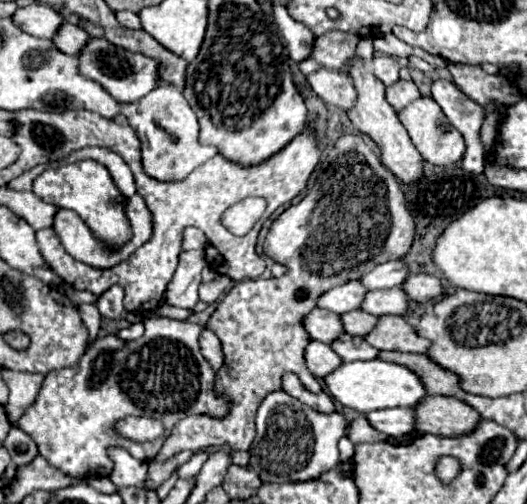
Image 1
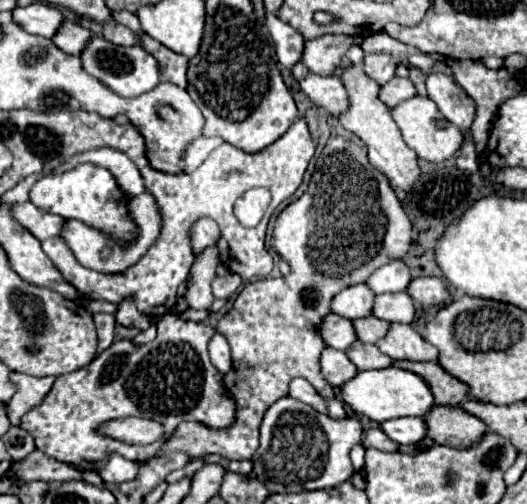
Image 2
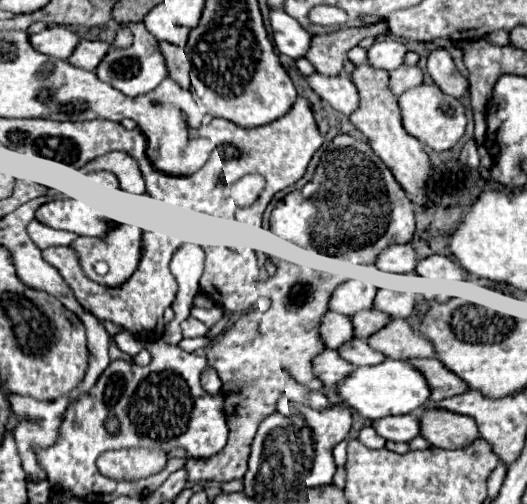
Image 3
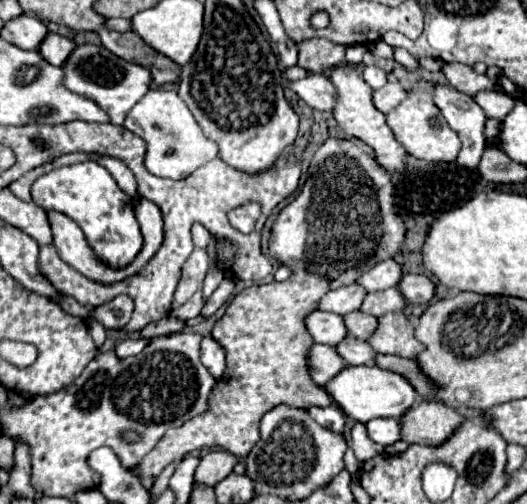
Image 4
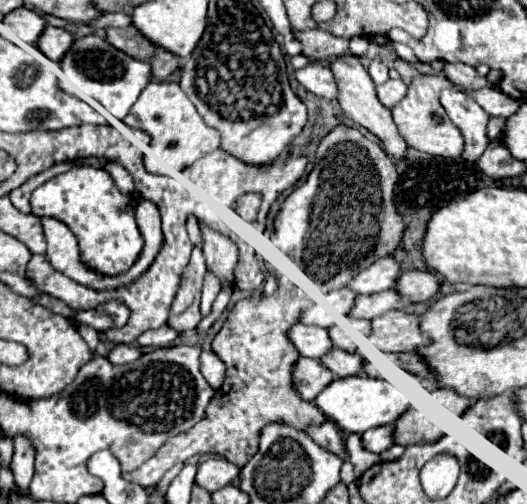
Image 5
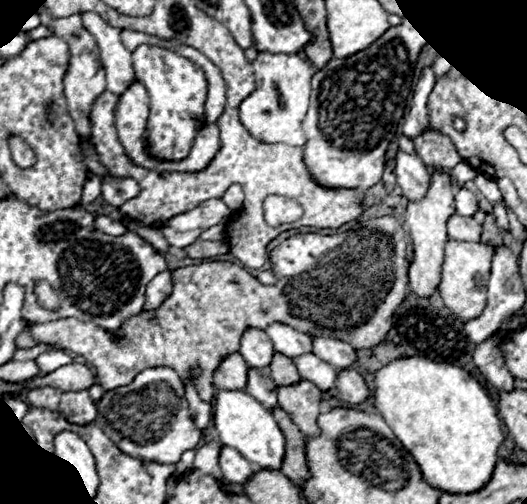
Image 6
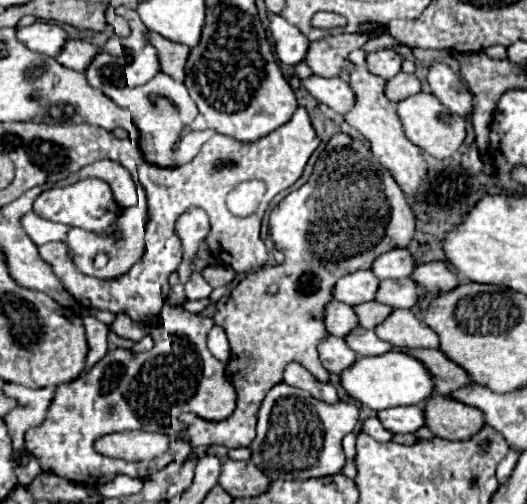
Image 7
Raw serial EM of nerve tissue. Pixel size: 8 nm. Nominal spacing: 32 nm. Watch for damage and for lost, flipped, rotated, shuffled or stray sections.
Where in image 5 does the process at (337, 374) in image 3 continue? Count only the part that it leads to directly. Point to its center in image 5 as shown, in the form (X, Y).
(310, 376)

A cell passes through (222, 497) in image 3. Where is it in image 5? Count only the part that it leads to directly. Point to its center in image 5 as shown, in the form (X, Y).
(229, 503)

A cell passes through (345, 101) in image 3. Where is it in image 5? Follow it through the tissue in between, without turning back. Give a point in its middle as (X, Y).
(317, 79)

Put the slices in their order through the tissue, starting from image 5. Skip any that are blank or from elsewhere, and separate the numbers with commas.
5, 4, 6, 1, 2, 7, 3

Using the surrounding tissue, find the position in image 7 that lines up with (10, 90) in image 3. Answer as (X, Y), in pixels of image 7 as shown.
(2, 88)

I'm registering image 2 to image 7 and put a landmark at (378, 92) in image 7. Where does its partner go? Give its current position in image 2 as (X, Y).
(376, 95)

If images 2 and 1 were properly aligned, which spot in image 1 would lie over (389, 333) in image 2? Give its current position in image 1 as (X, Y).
(382, 327)

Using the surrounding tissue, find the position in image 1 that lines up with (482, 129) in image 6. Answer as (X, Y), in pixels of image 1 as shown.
(348, 0)

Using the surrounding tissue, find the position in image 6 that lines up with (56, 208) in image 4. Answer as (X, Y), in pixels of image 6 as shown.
(143, 76)

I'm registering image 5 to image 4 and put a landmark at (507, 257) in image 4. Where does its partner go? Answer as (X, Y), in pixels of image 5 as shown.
(516, 250)

